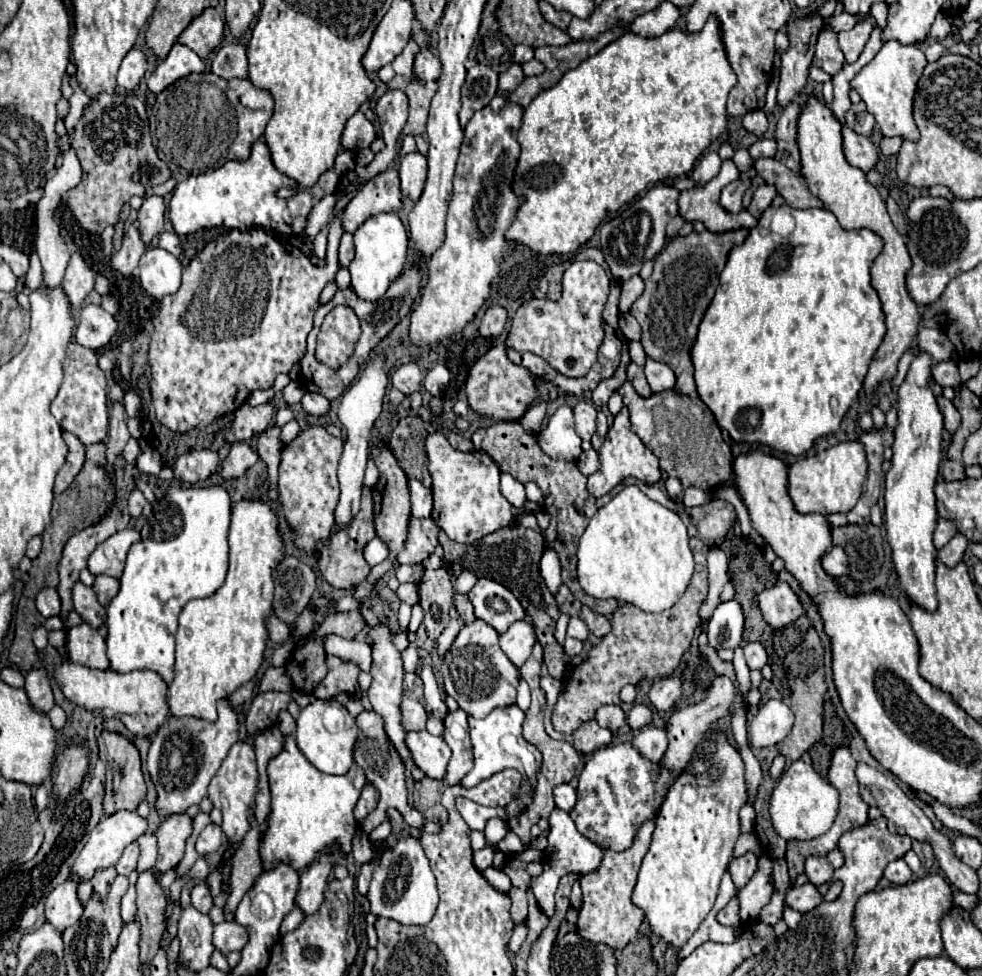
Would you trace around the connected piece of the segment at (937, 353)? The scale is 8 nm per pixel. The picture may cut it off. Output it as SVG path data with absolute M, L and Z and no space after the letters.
M921 326L919 328L919 334L917 334L917 346L919 346L921 352L927 352L931 356L933 364L943 362L943 360L957 360L957 358L953 358L955 350L953 350L951 342L937 328Z

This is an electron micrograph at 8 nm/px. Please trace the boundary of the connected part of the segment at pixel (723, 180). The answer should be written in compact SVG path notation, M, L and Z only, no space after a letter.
M723 160L717 178L707 182L703 188L685 190L679 194L679 214L687 222L701 220L711 232L729 232L737 228L753 228L757 220L753 216L735 216L719 206L721 190L739 178L739 170L733 160Z

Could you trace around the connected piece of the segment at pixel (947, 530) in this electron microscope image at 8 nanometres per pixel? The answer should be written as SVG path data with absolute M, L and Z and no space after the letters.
M939 518L937 528L935 528L935 536L933 536L935 548L937 548L937 550L943 548L955 534L957 534L957 526L955 526L951 520L943 520L943 518Z

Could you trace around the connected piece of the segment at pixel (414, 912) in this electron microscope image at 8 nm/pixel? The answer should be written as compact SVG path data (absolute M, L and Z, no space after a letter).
M405 838L399 840L395 848L383 852L379 864L373 870L373 880L369 886L369 902L371 912L377 918L391 918L399 924L427 924L439 902L435 876L429 868L429 862L423 854L419 840Z

